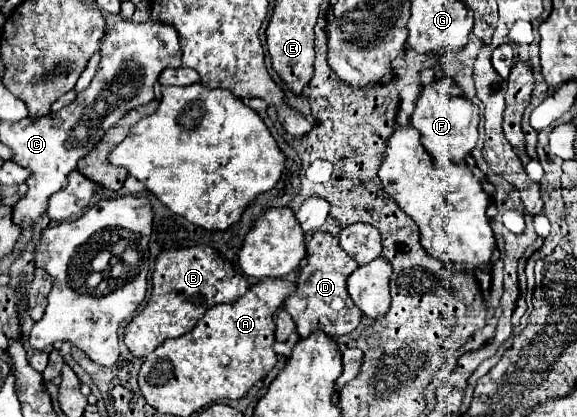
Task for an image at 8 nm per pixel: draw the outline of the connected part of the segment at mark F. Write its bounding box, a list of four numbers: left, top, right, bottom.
[410,79,478,165]

